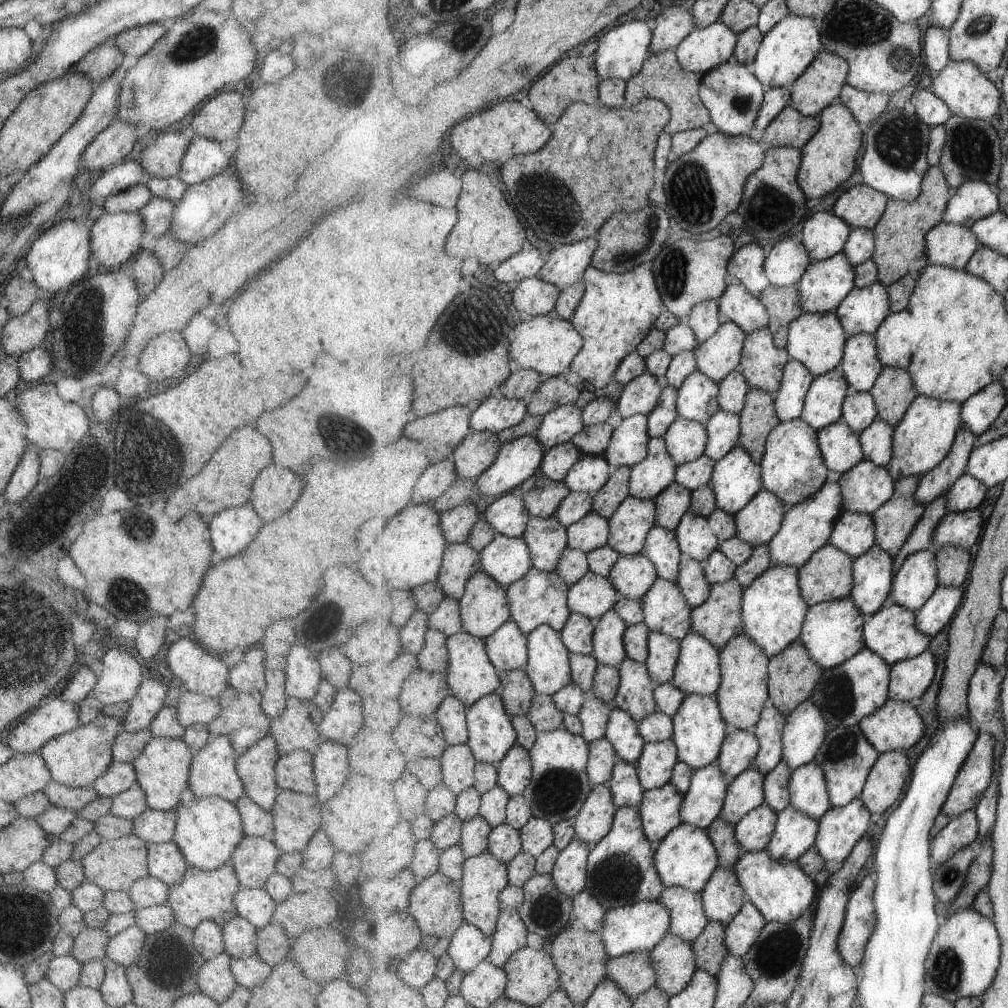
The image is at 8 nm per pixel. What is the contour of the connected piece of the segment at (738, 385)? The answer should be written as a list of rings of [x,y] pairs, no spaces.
[[[741,369],[733,371],[720,382],[720,408],[735,414],[741,414],[751,386]]]

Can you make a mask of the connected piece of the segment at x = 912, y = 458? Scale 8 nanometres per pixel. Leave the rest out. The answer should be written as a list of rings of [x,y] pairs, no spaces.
[[[919,395],[913,401],[905,418],[895,427],[894,455],[888,467],[897,481],[913,475],[921,478],[947,458],[963,425],[962,408],[960,402],[944,401],[927,395]]]

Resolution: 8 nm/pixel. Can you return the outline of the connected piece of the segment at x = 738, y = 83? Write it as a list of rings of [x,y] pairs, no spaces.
[[[733,57],[732,60],[704,74],[701,79],[700,97],[710,110],[713,124],[728,135],[751,134],[767,91],[764,84],[755,76],[752,67],[737,62]]]

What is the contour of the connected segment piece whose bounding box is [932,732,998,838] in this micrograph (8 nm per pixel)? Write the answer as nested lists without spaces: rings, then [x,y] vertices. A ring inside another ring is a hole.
[[[982,732],[977,737],[976,744],[971,753],[961,767],[957,775],[955,784],[949,793],[944,804],[944,810],[937,816],[936,823],[933,827],[932,838],[935,838],[949,822],[955,817],[961,816],[964,812],[976,810],[976,806],[983,800],[987,789],[992,785],[996,773],[996,738],[989,732]]]

